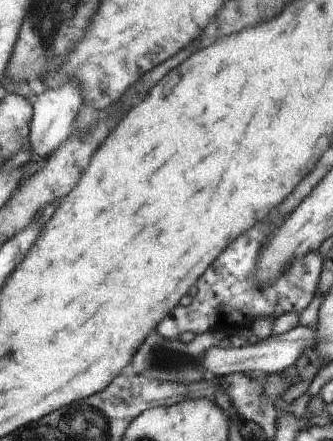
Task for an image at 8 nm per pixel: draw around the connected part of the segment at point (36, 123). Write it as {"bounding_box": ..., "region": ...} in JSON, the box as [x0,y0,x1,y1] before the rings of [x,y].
{"bounding_box":[30,79,83,158],"region":[[[75,79],[58,88],[49,88],[37,96],[33,103],[33,115],[30,123],[30,144],[31,153],[35,157],[48,158],[63,145],[74,130],[74,121],[83,104],[83,93]]]}

